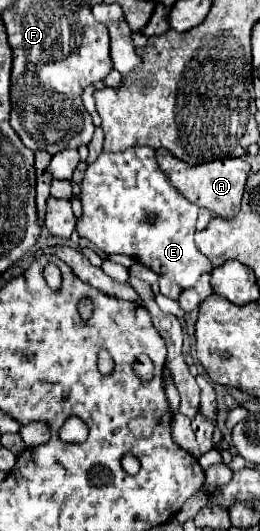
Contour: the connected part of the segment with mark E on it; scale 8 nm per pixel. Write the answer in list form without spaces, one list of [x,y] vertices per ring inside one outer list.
[[[130,147],[120,153],[102,153],[94,163],[88,165],[84,179],[80,183],[82,193],[82,217],[78,219],[78,235],[94,243],[96,249],[106,253],[122,253],[132,257],[134,261],[146,265],[160,277],[166,277],[178,283],[182,289],[192,287],[200,275],[212,273],[214,265],[208,257],[204,257],[194,245],[194,231],[196,231],[196,217],[198,205],[188,201],[160,171],[156,161],[156,151],[152,147]]]

